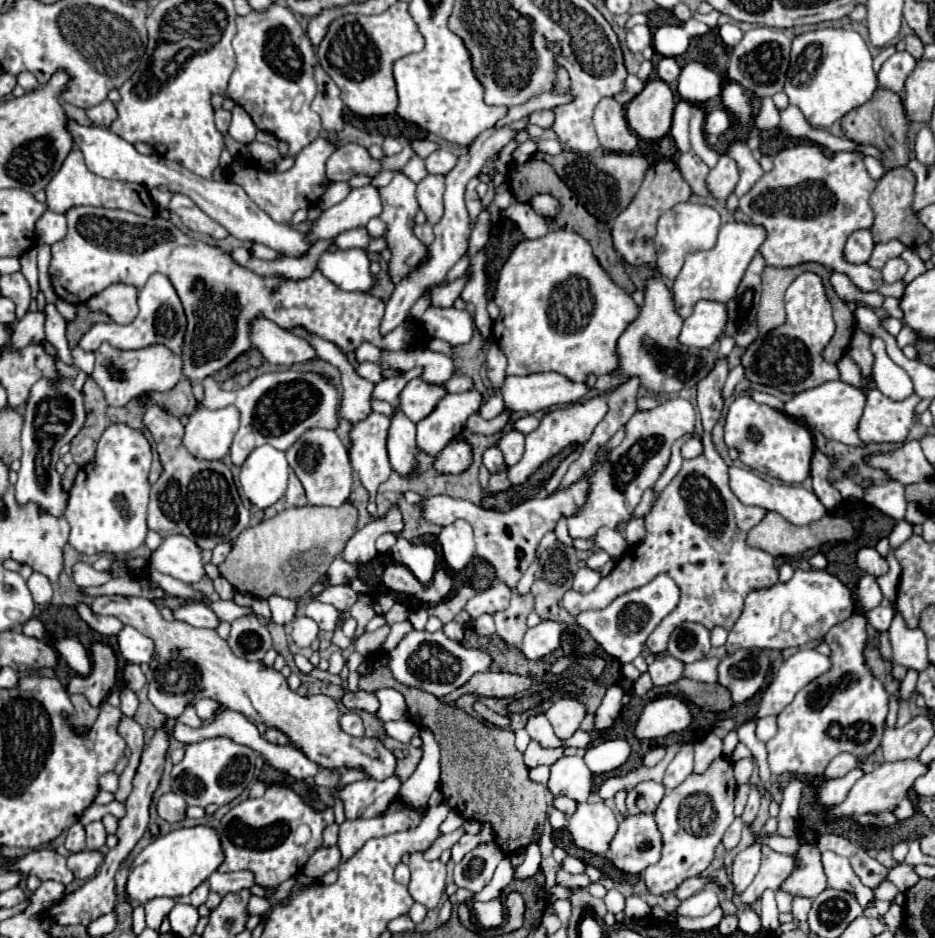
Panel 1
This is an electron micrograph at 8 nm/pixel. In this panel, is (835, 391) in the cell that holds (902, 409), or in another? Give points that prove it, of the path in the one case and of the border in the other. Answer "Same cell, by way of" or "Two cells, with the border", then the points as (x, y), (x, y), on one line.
Two cells, with the border (864, 444), (857, 435), (857, 425), (862, 417), (867, 398)

